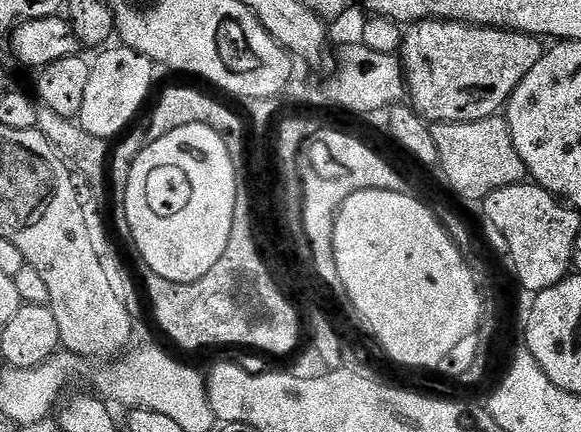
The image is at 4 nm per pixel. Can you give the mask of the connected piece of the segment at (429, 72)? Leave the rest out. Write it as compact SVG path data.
M420 20L402 33L400 59L406 71L409 103L427 122L476 122L497 116L520 86L524 74L540 62L544 44L537 36L505 28L480 28L456 20Z

